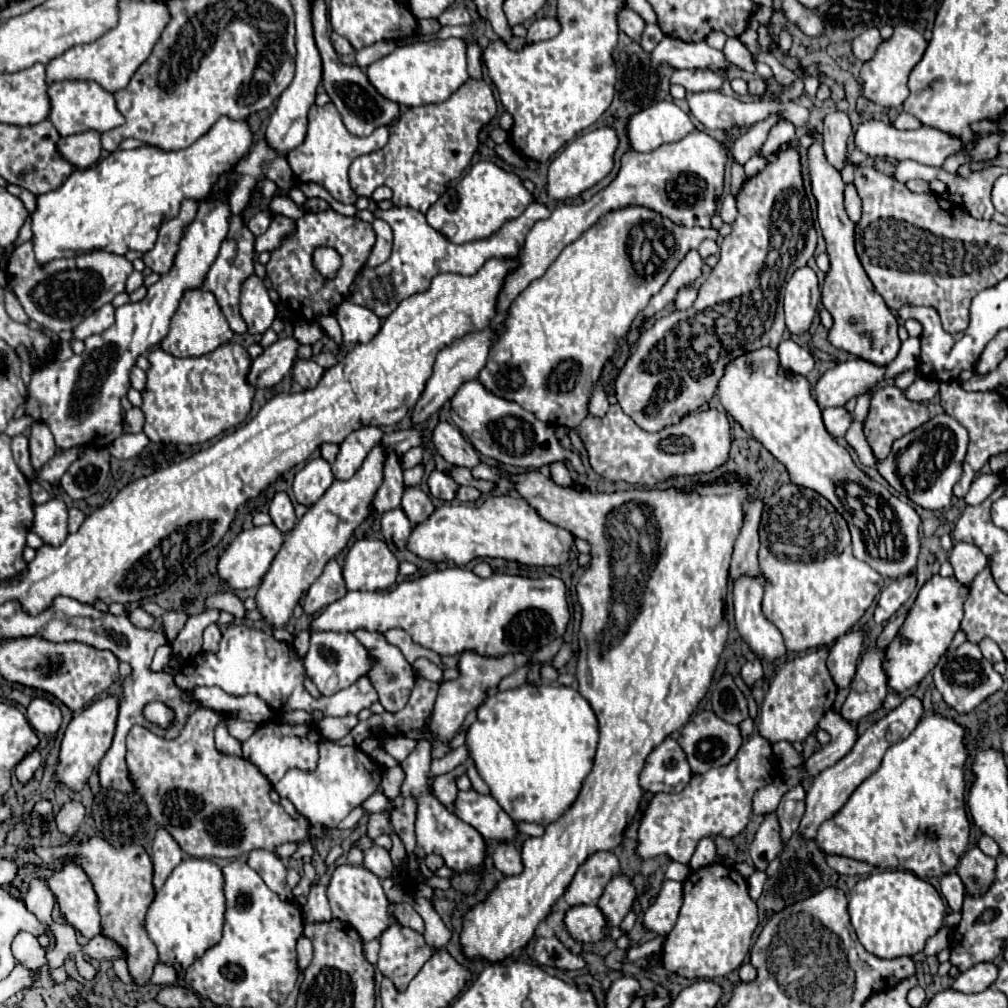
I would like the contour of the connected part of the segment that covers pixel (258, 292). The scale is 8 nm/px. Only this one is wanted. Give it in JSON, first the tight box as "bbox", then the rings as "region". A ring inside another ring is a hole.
{"bbox":[240,274,276,334],"region":[[[256,274],[242,282],[240,314],[248,324],[250,334],[264,334],[276,318],[276,308],[268,296],[268,290]]]}

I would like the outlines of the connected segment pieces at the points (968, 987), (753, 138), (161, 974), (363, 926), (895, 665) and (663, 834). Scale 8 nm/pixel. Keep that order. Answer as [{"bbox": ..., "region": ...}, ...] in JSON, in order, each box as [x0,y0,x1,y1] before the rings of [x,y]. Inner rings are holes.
[{"bbox":[952,962,998,994],"region":[[[984,962],[984,964],[972,966],[970,970],[962,972],[952,982],[952,988],[958,992],[964,992],[964,994],[976,994],[976,992],[990,988],[994,984],[996,976],[998,976],[998,968],[992,962]]]},{"bbox":[734,114,786,164],"region":[[[770,114],[770,118],[764,118],[762,122],[756,122],[754,126],[750,126],[736,142],[734,142],[734,160],[738,164],[744,164],[746,160],[750,160],[752,156],[756,156],[764,144],[764,140],[768,138],[768,132],[772,130],[772,126],[776,126],[778,122],[784,122],[786,118],[782,118],[782,114]]]},{"bbox":[152,964,178,984],"region":[[[158,964],[154,968],[154,974],[152,974],[152,984],[176,984],[178,982],[178,972],[174,970],[174,966],[166,966],[166,964]]]},{"bbox":[328,864,394,942],"region":[[[350,864],[338,866],[328,884],[328,900],[332,916],[356,928],[356,932],[364,942],[380,938],[382,930],[386,930],[386,926],[394,922],[394,916],[388,912],[388,900],[382,890],[380,878],[362,866],[350,866]]]},{"bbox":[884,576,968,692],"region":[[[934,576],[930,582],[926,582],[920,588],[918,598],[916,598],[904,626],[900,628],[896,640],[886,650],[888,660],[884,662],[884,668],[888,672],[888,684],[892,690],[904,692],[904,690],[916,686],[936,666],[940,656],[944,656],[944,652],[950,646],[950,640],[954,638],[954,634],[960,628],[962,604],[964,604],[966,592],[968,592],[968,588],[962,586],[956,578],[942,578],[942,576]],[[900,636],[908,638],[910,644],[902,646]]]},{"bbox":[638,734,780,864],"region":[[[760,734],[750,736],[726,766],[710,768],[706,774],[694,774],[678,794],[654,796],[640,822],[638,856],[652,858],[658,854],[668,854],[672,860],[688,864],[700,838],[738,836],[750,822],[754,792],[768,786],[778,776],[780,768],[776,768],[774,752],[768,740],[764,740]]]}]

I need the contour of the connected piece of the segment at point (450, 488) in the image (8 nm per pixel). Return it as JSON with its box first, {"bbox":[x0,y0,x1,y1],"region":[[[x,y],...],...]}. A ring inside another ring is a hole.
{"bbox":[428,470,458,500],"region":[[[434,470],[428,478],[428,486],[430,486],[430,494],[434,498],[440,498],[440,500],[454,500],[456,498],[456,492],[458,492],[458,484],[446,474],[446,472],[440,472],[440,470]]]}

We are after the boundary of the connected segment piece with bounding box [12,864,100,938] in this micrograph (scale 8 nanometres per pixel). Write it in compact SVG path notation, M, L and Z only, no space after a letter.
M66 864L62 870L58 872L50 872L50 870L40 870L40 868L20 868L18 870L18 876L14 878L14 886L20 890L20 892L26 892L28 890L28 882L32 878L46 878L48 884L50 884L50 890L54 892L54 896L58 898L60 902L60 910L64 914L64 918L68 920L68 924L72 924L76 930L82 932L82 936L86 938L94 938L100 934L100 914L98 914L98 896L94 894L94 886L90 886L90 878L86 878L86 872L76 866L76 864Z

